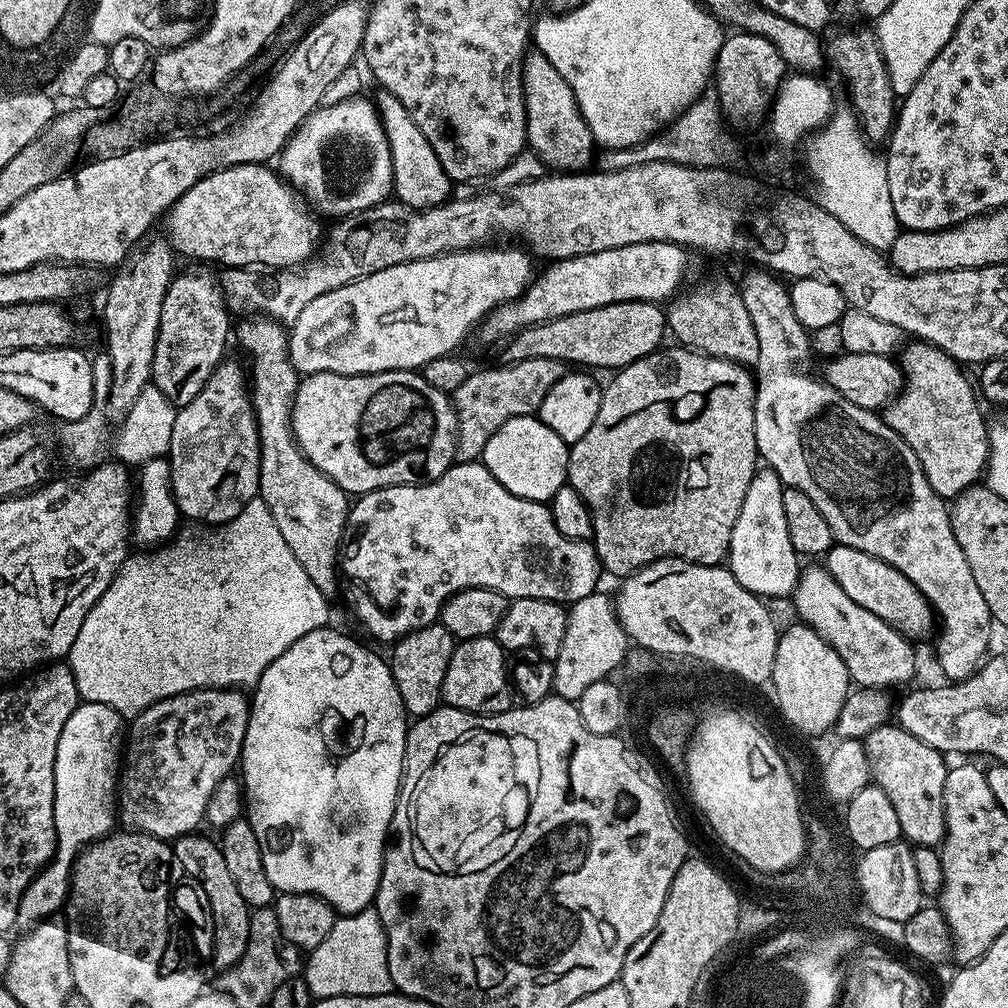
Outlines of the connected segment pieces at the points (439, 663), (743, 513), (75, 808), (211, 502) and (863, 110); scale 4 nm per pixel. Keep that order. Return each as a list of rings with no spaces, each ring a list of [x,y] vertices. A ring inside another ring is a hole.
[[[439,622],[417,626],[395,641],[391,649],[393,652],[390,655],[390,667],[394,682],[398,686],[398,694],[404,703],[405,713],[409,717],[426,716],[441,703],[440,683],[446,674],[453,647],[454,637]]]
[[[761,467],[752,476],[750,490],[746,490],[746,498],[742,498],[742,510],[738,510],[738,522],[734,522],[734,530],[728,543],[726,564],[734,574],[734,578],[738,578],[741,586],[746,590],[750,590],[753,596],[761,598],[784,596],[784,598],[788,598],[796,590],[798,579],[796,560],[798,561],[798,554],[790,542],[790,530],[786,530],[786,513],[782,507],[784,489],[784,484],[773,468]]]
[[[87,702],[77,703],[76,709],[70,714],[70,718],[66,718],[66,726],[62,726],[62,738],[58,738],[58,750],[54,758],[54,830],[56,831],[56,851],[54,858],[49,860],[31,882],[28,888],[22,894],[22,898],[18,902],[18,910],[16,911],[15,927],[20,930],[29,930],[35,928],[37,924],[44,923],[45,920],[55,917],[56,911],[65,907],[68,898],[68,886],[72,879],[72,866],[77,856],[84,851],[90,844],[95,844],[98,840],[103,840],[105,836],[113,831],[112,823],[115,825],[118,820],[117,807],[117,781],[118,773],[122,765],[122,733],[125,731],[125,721],[114,710],[110,710],[110,706],[102,706],[101,704],[89,704]]]
[[[227,362],[217,364],[196,397],[177,411],[166,459],[177,509],[192,520],[205,520],[208,526],[223,526],[240,513],[246,502],[257,499],[260,490],[260,432],[256,428],[256,414],[252,411],[245,369],[243,372],[238,365]]]
[[[848,26],[845,32],[834,33],[826,40],[826,60],[840,71],[840,76],[852,95],[852,106],[865,136],[872,142],[887,141],[898,112],[898,97],[890,84],[886,62],[880,52],[880,44],[876,41],[875,31],[868,26]]]

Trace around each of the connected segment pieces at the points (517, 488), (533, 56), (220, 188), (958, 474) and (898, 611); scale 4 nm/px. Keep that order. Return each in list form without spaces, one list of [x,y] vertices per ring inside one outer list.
[[[539,415],[510,418],[494,434],[490,434],[490,442],[486,442],[482,462],[494,474],[510,494],[518,494],[518,498],[527,500],[551,501],[558,490],[565,487],[568,479],[569,445],[550,426],[540,421]]]
[[[539,50],[525,51],[520,65],[520,86],[524,90],[524,113],[526,114],[526,144],[530,151],[544,164],[545,169],[557,173],[579,172],[593,163],[594,141],[592,131],[582,118],[578,102],[574,98],[574,90],[550,66],[550,58]]]
[[[239,164],[222,168],[194,182],[194,186],[187,188],[166,212],[171,251],[181,252],[192,260],[213,260],[219,266],[229,268],[263,266],[276,270],[303,261],[309,255],[308,244],[315,245],[321,239],[322,228],[320,232],[316,225],[317,217],[307,207],[304,209],[296,205],[297,193],[273,172],[264,164]]]
[[[917,345],[903,349],[906,387],[883,409],[882,419],[914,450],[932,489],[945,498],[955,498],[985,475],[990,428],[984,425],[977,389],[964,377],[965,369],[936,345]]]
[[[837,543],[826,554],[826,567],[834,580],[842,586],[842,590],[846,590],[846,594],[854,602],[858,602],[858,606],[870,610],[870,614],[878,614],[882,622],[894,626],[903,636],[917,638],[916,636],[924,636],[931,630],[932,616],[934,617],[932,605],[917,590],[914,582],[910,582],[910,578],[906,578],[906,574],[902,574],[894,566],[862,550]]]

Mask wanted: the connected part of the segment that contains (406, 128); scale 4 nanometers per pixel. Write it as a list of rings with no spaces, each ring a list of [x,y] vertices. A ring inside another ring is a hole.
[[[380,90],[374,96],[374,103],[380,112],[380,120],[384,123],[386,138],[390,142],[390,158],[392,159],[392,187],[397,201],[411,208],[434,208],[449,199],[448,191],[454,188],[446,170],[442,170],[442,162],[438,162],[438,154],[434,154],[434,146],[426,142],[426,134],[418,130],[414,118],[394,98],[394,94]]]

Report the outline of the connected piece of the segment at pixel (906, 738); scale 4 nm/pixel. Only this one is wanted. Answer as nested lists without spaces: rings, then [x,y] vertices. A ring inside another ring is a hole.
[[[885,722],[880,728],[875,728],[870,735],[864,737],[864,749],[866,750],[866,758],[870,762],[870,770],[872,771],[872,780],[886,794],[886,798],[890,798],[890,802],[894,805],[894,810],[898,813],[898,826],[905,841],[911,842],[913,845],[921,848],[936,848],[944,842],[944,783],[946,782],[946,774],[948,773],[950,764],[946,762],[945,753],[934,750],[930,746],[926,746],[926,742],[918,742],[918,738],[914,738],[914,734],[910,734],[906,730],[902,730],[899,724],[895,722]]]

